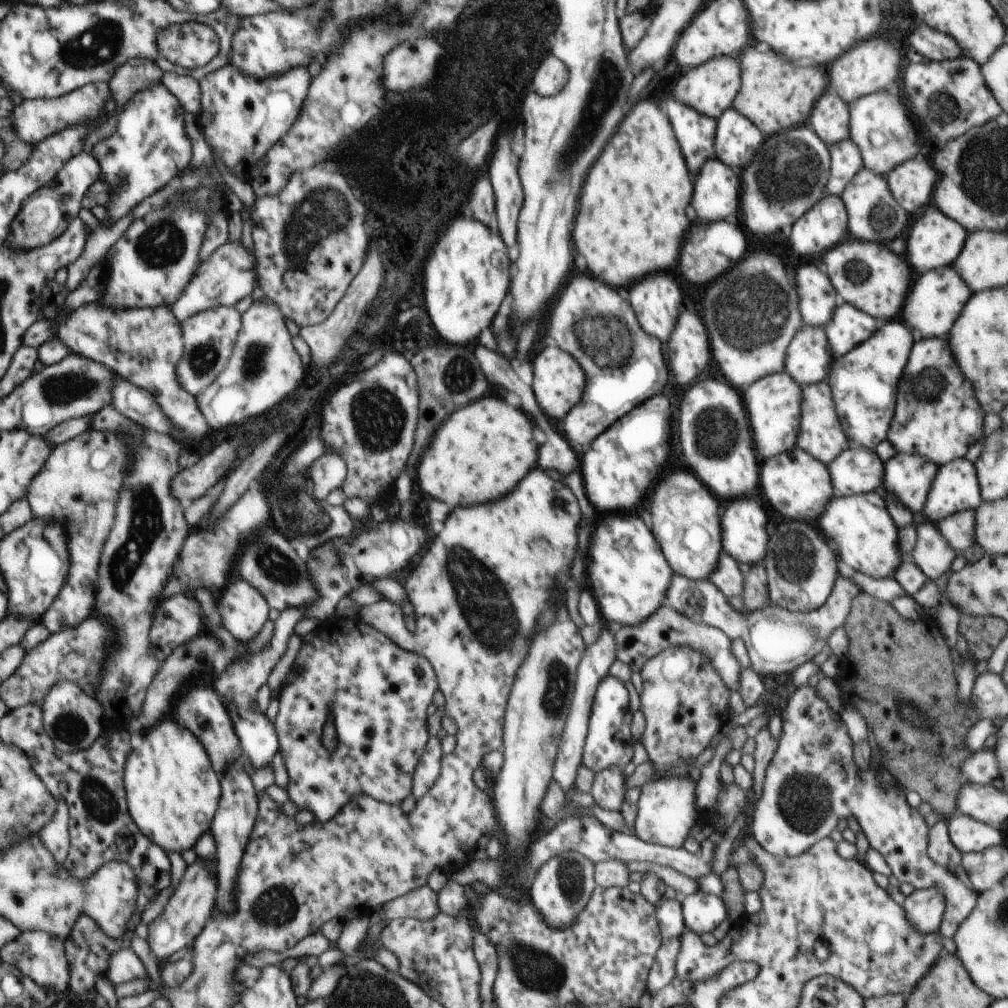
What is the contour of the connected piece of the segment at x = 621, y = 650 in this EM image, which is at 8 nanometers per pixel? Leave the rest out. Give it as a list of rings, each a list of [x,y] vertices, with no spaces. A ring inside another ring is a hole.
[[[663,604],[650,618],[634,626],[621,626],[620,630],[613,633],[613,637],[616,641],[616,660],[628,664],[631,672],[640,673],[646,661],[664,652],[670,646],[688,646],[712,662],[712,668],[724,680],[725,686],[728,686],[730,691],[740,692],[740,672],[743,667],[730,652],[732,638],[719,628],[692,622],[687,616],[680,614],[667,604]]]

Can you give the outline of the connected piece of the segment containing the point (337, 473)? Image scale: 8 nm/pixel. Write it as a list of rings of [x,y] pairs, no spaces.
[[[336,452],[318,457],[308,468],[307,474],[312,481],[314,496],[324,501],[333,490],[339,489],[347,475],[344,458]]]

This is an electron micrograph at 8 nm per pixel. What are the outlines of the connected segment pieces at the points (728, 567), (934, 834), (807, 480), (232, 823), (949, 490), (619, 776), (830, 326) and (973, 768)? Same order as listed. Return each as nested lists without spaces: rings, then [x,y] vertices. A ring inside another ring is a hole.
[[[724,551],[718,556],[718,566],[716,566],[716,570],[710,574],[709,581],[728,598],[742,596],[742,591],[744,590],[744,575],[739,568],[738,562]]]
[[[940,820],[930,827],[927,843],[928,856],[936,864],[940,864],[947,869],[960,866],[963,853],[950,840],[947,820]]]
[[[794,447],[794,450],[765,459],[760,463],[760,488],[764,498],[790,520],[810,520],[824,514],[828,502],[834,498],[832,480],[827,465],[812,454]]]
[[[232,762],[228,766],[228,770],[224,772],[224,776],[220,778],[220,784],[224,786],[224,798],[220,798],[220,808],[216,810],[216,822],[212,822],[210,832],[214,834],[216,846],[218,846],[218,882],[220,886],[224,886],[222,892],[216,892],[216,906],[228,906],[228,910],[232,910],[232,886],[234,882],[240,878],[240,869],[243,868],[242,854],[246,853],[246,842],[250,840],[250,830],[254,826],[254,822],[259,820],[259,798],[254,788],[252,788],[252,779],[246,770],[238,764]]]
[[[964,457],[938,467],[923,509],[937,523],[952,514],[975,510],[982,501],[975,466]]]
[[[616,765],[595,774],[594,784],[589,792],[592,794],[595,804],[604,810],[621,812],[622,802],[626,796],[624,780],[623,769]]]
[[[846,302],[836,307],[832,320],[824,326],[824,332],[835,359],[866,342],[876,332],[876,321],[870,314]]]
[[[984,747],[976,751],[964,764],[960,766],[960,774],[964,774],[970,783],[992,784],[1000,777],[998,772],[998,760],[996,760],[996,748]]]

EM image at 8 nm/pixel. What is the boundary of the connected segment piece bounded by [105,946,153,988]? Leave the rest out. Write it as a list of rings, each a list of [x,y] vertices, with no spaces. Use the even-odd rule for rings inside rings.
[[[129,946],[116,950],[110,956],[108,970],[105,975],[112,985],[147,979],[149,987],[153,987],[153,982],[148,978],[144,964],[140,962],[140,958]]]

